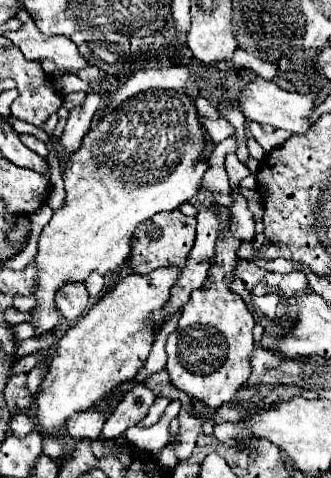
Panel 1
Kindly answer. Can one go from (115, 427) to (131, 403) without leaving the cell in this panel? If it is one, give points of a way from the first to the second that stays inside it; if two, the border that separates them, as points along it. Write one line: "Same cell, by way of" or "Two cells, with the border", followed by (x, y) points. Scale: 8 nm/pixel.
Same cell, by way of (124, 417)

